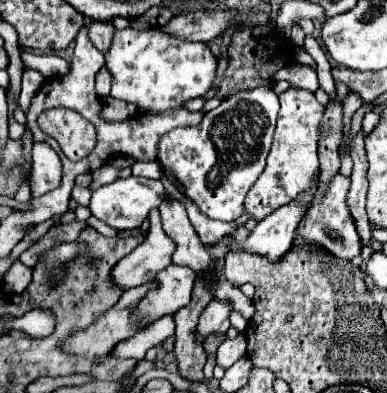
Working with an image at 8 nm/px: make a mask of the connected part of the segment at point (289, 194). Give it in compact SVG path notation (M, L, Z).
M289 86L287 92L279 94L279 102L281 108L265 172L259 176L257 184L253 184L249 196L245 198L245 212L257 222L275 212L279 206L289 204L293 198L311 192L315 186L315 178L319 174L317 146L321 138L321 118L325 108L317 102L313 92L295 86Z

